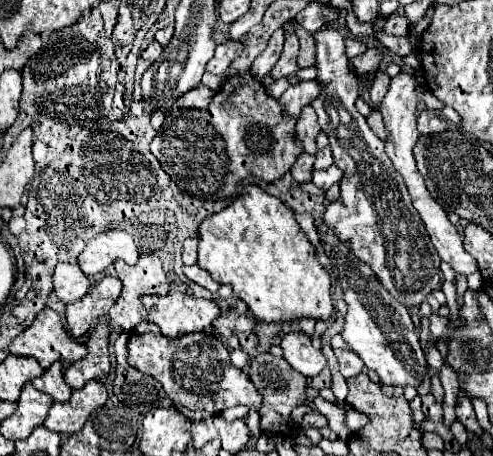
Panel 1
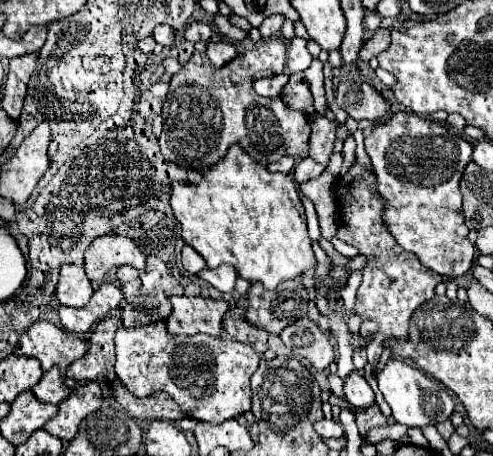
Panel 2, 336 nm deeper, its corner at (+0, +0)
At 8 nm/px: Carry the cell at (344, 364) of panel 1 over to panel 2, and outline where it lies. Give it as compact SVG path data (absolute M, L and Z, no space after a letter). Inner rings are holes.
M351 372L343 380L343 392L345 392L347 402L353 404L355 408L365 408L365 406L371 406L375 402L375 394L373 394L371 386L357 372Z

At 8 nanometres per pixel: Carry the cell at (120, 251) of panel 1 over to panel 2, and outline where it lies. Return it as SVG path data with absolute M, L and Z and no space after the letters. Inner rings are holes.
M105 234L93 240L85 252L85 272L89 280L103 280L111 268L129 264L133 268L145 266L145 254L141 248L127 236Z

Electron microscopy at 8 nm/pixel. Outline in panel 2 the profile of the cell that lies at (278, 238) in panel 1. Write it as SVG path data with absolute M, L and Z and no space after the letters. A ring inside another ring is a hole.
M233 146L227 152L227 158L223 158L219 166L213 166L199 184L183 186L173 182L171 208L175 218L181 222L183 240L205 258L207 268L229 264L241 278L249 282L261 282L267 290L275 290L281 282L293 280L317 266L311 250L311 240L307 236L305 210L293 178L289 178L287 174L269 172L253 158L247 158L247 154L239 150L239 146Z

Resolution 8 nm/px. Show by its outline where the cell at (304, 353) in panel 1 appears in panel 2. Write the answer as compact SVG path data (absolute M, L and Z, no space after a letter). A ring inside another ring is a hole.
M299 318L281 332L283 344L295 354L311 362L313 368L325 370L335 360L335 346L327 334L323 334L315 320Z

